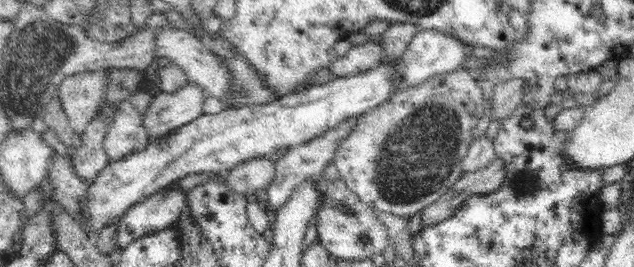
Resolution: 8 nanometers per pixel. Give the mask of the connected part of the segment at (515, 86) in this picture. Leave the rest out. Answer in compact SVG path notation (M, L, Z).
M514 78L510 81L503 81L494 86L494 95L492 96L492 116L491 121L501 121L507 118L513 109L521 104L523 92L527 90L525 80Z

